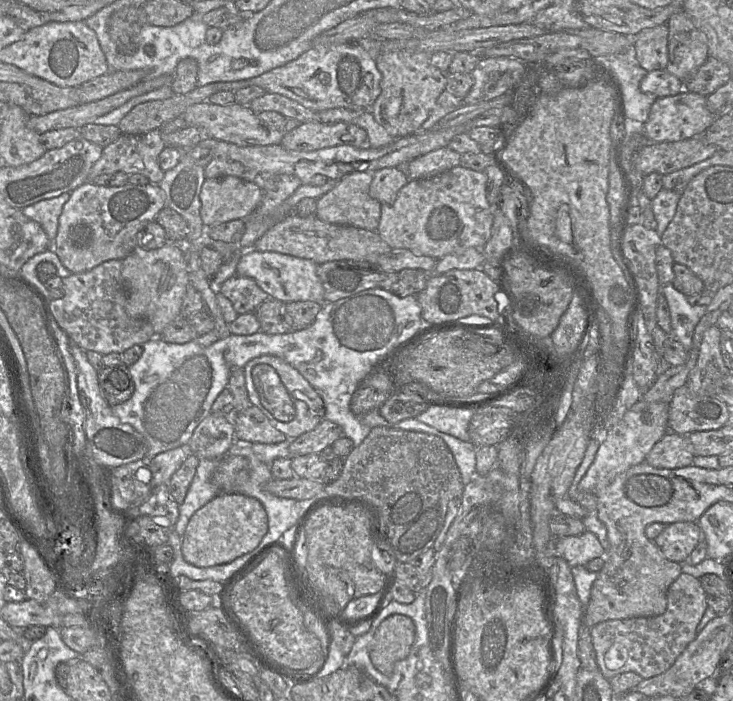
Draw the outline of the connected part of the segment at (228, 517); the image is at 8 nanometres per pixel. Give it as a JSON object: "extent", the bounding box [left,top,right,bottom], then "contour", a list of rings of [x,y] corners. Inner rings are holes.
{"extent":[182,493,268,567],"contour":[[[240,493],[220,494],[190,518],[182,536],[182,554],[196,567],[229,563],[256,549],[267,531],[268,517],[260,501]]]}

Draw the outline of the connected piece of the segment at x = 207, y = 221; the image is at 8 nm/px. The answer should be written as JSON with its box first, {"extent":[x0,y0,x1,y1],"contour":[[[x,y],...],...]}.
{"extent":[200,176,262,227],"contour":[[[236,176],[206,178],[200,192],[200,215],[205,227],[245,219],[262,199],[262,189]]]}

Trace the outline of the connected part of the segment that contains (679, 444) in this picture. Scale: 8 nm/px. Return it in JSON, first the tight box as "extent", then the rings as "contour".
{"extent":[645,431,694,469],"contour":[[[668,431],[650,450],[645,462],[656,468],[678,469],[691,466],[694,457],[688,438]]]}

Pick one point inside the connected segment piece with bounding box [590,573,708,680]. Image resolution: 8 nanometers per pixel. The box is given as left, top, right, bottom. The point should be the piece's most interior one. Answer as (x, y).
(648, 646)

